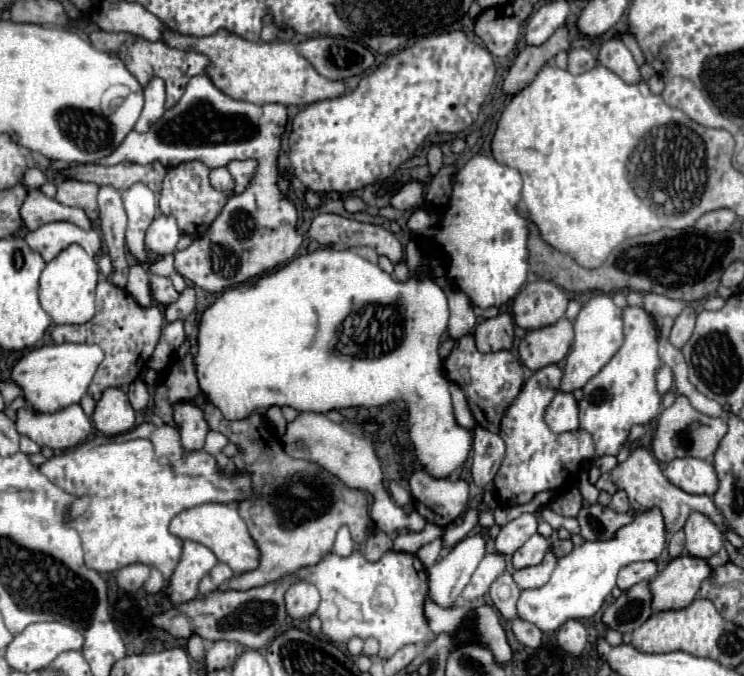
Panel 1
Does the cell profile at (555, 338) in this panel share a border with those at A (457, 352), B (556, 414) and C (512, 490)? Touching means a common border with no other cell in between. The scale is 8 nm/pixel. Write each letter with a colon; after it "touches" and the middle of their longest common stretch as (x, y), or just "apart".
A: touches (521, 362)
B: apart
C: touches (545, 365)

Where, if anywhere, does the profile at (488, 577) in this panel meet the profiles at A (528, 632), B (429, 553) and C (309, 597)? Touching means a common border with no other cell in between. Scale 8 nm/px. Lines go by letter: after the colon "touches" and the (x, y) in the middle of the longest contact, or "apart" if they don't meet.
A: apart
B: apart
C: apart

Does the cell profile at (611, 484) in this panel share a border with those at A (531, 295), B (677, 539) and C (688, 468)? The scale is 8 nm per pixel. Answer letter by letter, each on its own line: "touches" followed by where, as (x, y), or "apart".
A: apart
B: touches (675, 531)
C: touches (682, 489)

